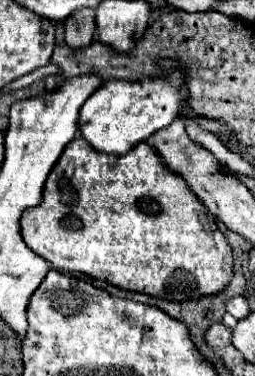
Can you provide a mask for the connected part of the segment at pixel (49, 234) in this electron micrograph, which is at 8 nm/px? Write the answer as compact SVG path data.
M74 138L50 172L40 206L22 214L22 236L52 268L82 272L122 290L172 302L222 294L234 274L234 252L216 218L194 198L194 192L182 178L174 178L174 174L166 174L158 166L158 156L144 142L126 158L102 158L102 154L86 150L86 142Z

